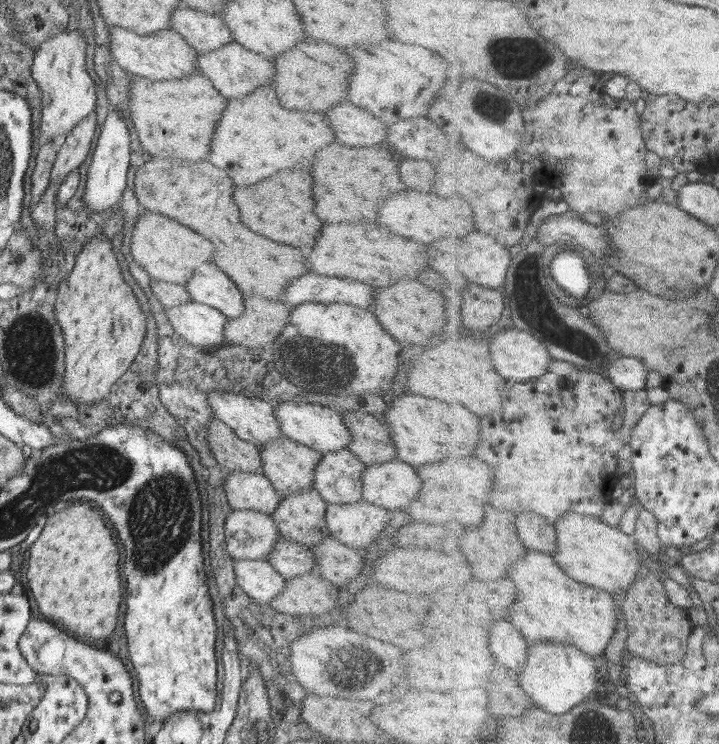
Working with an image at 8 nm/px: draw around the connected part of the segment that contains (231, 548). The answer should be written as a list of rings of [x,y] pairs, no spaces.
[[[231,509],[226,517],[225,541],[228,554],[236,558],[246,560],[269,560],[269,554],[274,550],[277,542],[281,539],[277,524],[274,519],[263,512],[254,510],[233,510]]]

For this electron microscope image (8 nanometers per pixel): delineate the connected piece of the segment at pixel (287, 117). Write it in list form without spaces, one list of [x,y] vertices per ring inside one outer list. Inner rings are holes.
[[[272,85],[259,86],[244,98],[230,98],[214,134],[210,162],[218,168],[242,166],[238,168],[238,174],[246,174],[246,186],[256,184],[282,168],[308,168],[310,162],[314,162],[316,152],[334,142],[332,128],[328,128],[322,114],[302,114],[290,110],[287,105],[282,108],[280,104]]]

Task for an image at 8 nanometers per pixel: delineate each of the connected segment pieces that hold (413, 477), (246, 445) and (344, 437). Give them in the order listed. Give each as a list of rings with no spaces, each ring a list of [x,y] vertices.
[[[398,459],[367,465],[362,473],[362,500],[377,507],[388,508],[391,513],[400,510],[402,506],[408,506],[418,496],[422,488],[420,478],[420,473],[415,467]]]
[[[218,419],[206,425],[210,426],[207,428],[210,450],[225,471],[262,472],[260,444],[242,440]]]
[[[313,400],[306,403],[285,402],[278,404],[278,409],[274,408],[274,416],[284,436],[321,453],[346,449],[353,439],[349,428],[344,424],[341,411],[332,405],[324,407]]]

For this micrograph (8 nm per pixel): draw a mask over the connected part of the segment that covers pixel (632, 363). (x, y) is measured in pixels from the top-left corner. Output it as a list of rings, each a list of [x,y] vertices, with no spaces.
[[[624,356],[624,358],[610,363],[608,375],[613,382],[624,392],[632,394],[635,391],[648,389],[649,368],[644,360],[637,357]]]

